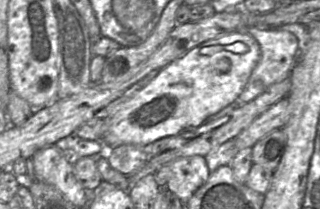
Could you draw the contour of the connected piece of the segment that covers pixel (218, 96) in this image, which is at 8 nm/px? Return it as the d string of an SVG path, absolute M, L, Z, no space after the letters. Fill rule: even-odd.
M246 31L231 32L201 43L189 50L183 56L171 62L145 87L138 90L130 98L119 104L115 108L115 112L105 120L105 132L101 141L109 147L117 147L124 144L144 147L161 138L178 135L187 129L195 129L199 127L207 117L217 113L238 99L245 88L253 69L257 65L260 55L260 45ZM235 42L243 43L246 50L240 53L228 50L228 46ZM223 58L229 60L230 67L225 72L219 72L215 68L215 65Z

